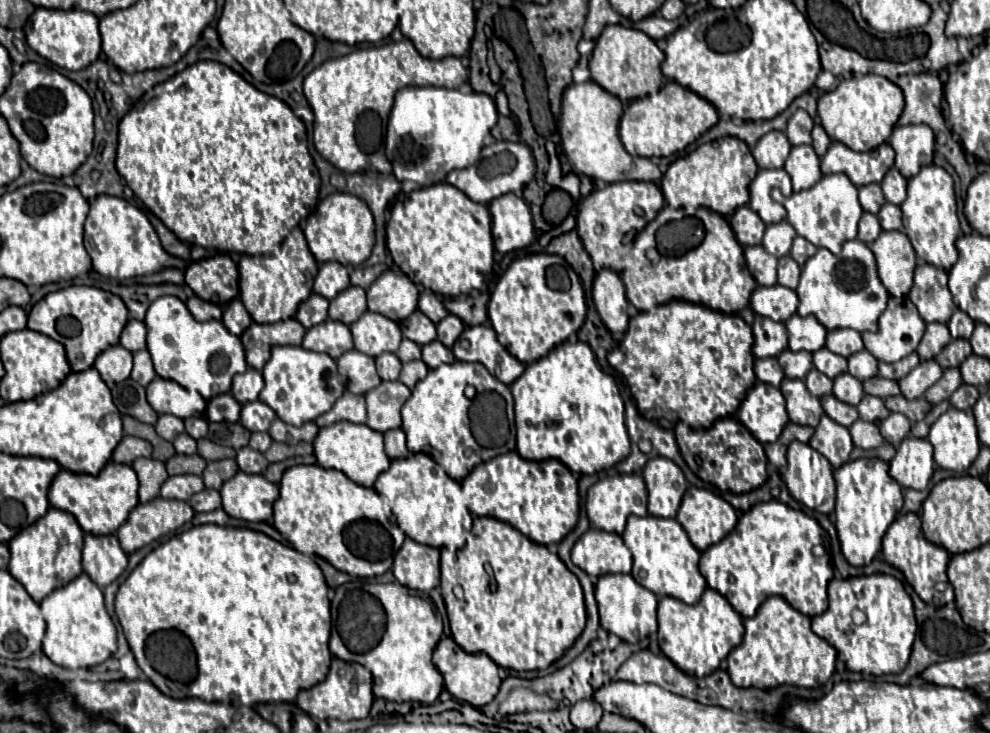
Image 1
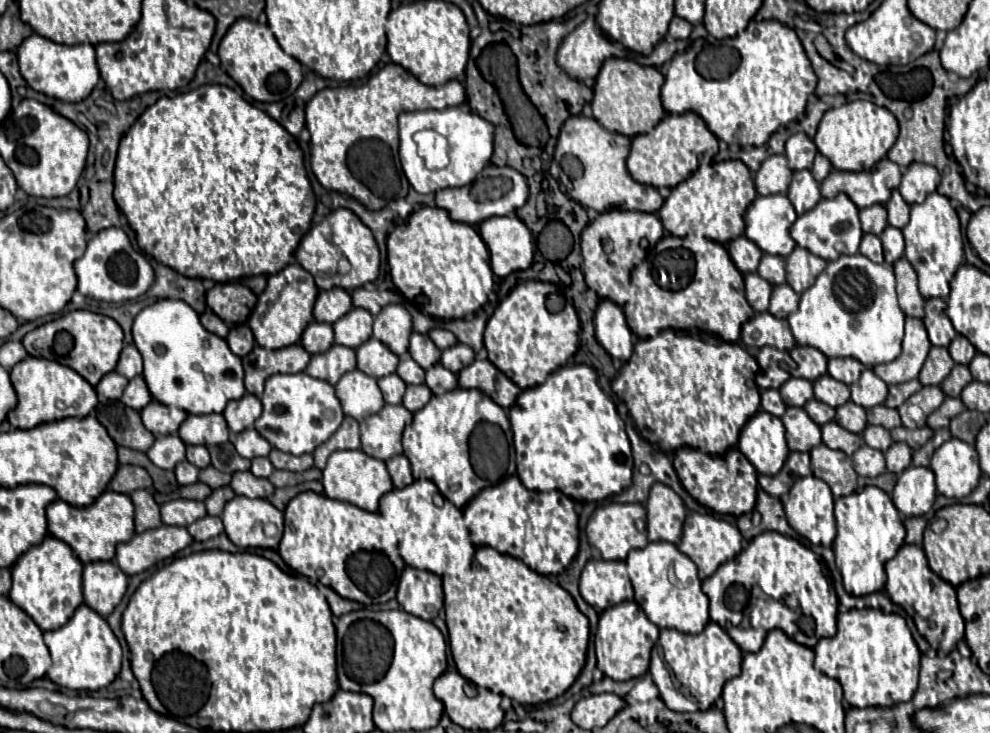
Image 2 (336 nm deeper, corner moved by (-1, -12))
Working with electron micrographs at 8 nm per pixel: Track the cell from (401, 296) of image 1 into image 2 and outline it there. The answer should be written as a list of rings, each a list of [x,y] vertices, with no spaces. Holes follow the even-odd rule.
[[[387,304],[377,316],[373,324],[373,336],[387,344],[395,354],[405,354],[409,346],[409,336],[413,332],[411,314],[403,304]]]

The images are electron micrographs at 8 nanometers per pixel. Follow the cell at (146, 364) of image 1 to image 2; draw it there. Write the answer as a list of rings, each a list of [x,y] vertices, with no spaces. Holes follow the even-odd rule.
[[[143,376],[131,378],[129,384],[127,384],[127,388],[125,388],[125,392],[123,392],[123,398],[121,398],[123,404],[127,404],[129,408],[135,408],[137,412],[141,408],[145,408],[151,400],[153,400],[153,396],[151,396],[151,392],[149,392]]]

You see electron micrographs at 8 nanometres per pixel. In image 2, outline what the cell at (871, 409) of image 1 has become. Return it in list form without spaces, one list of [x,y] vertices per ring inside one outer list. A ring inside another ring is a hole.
[[[869,424],[865,430],[863,430],[863,440],[867,446],[871,448],[877,448],[881,452],[885,452],[889,446],[891,446],[891,434],[887,428],[879,428],[879,426],[873,426]]]

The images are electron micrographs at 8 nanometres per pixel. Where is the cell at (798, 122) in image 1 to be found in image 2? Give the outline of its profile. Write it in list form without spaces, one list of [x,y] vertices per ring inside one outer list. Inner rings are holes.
[[[805,132],[793,134],[785,144],[785,156],[789,160],[791,170],[811,168],[815,154],[817,154],[817,146]]]

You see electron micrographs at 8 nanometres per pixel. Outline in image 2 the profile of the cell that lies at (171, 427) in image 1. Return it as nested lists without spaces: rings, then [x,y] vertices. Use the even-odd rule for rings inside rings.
[[[177,434],[159,436],[155,444],[147,450],[149,460],[165,470],[173,470],[179,462],[185,460],[185,442]]]

